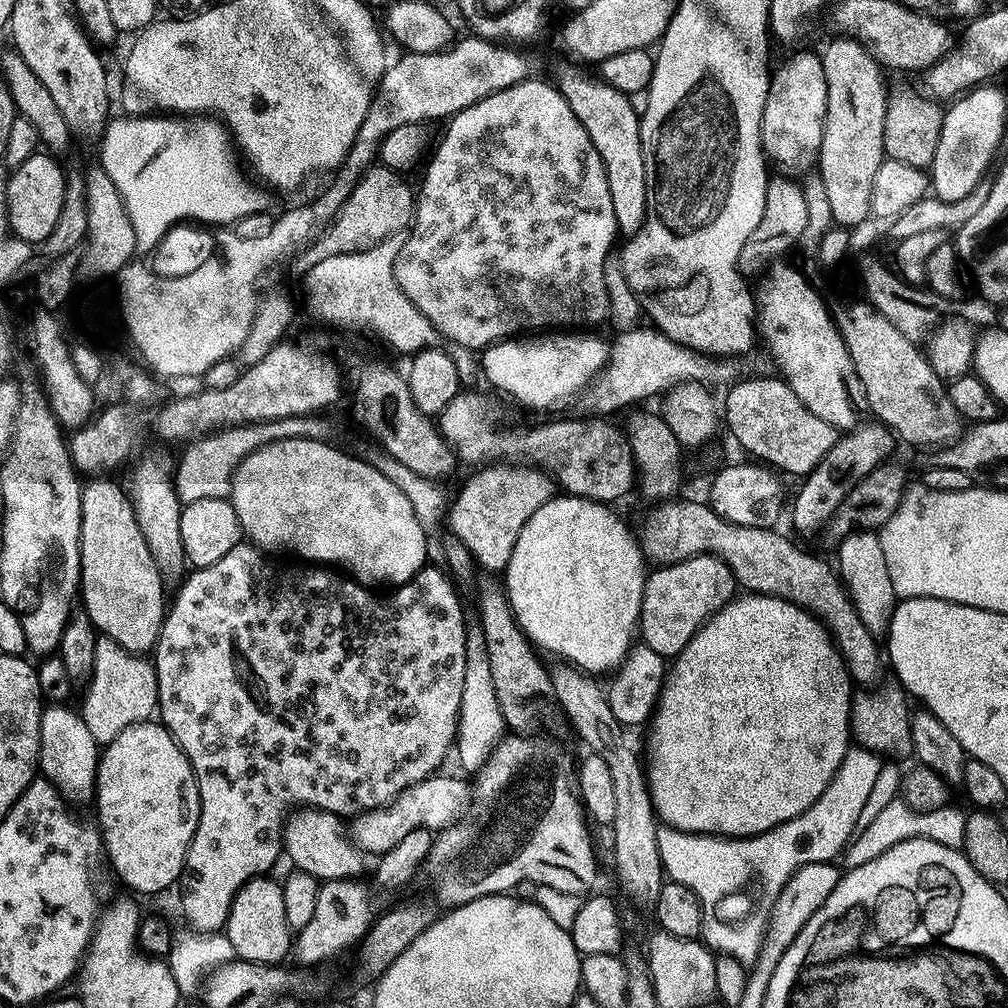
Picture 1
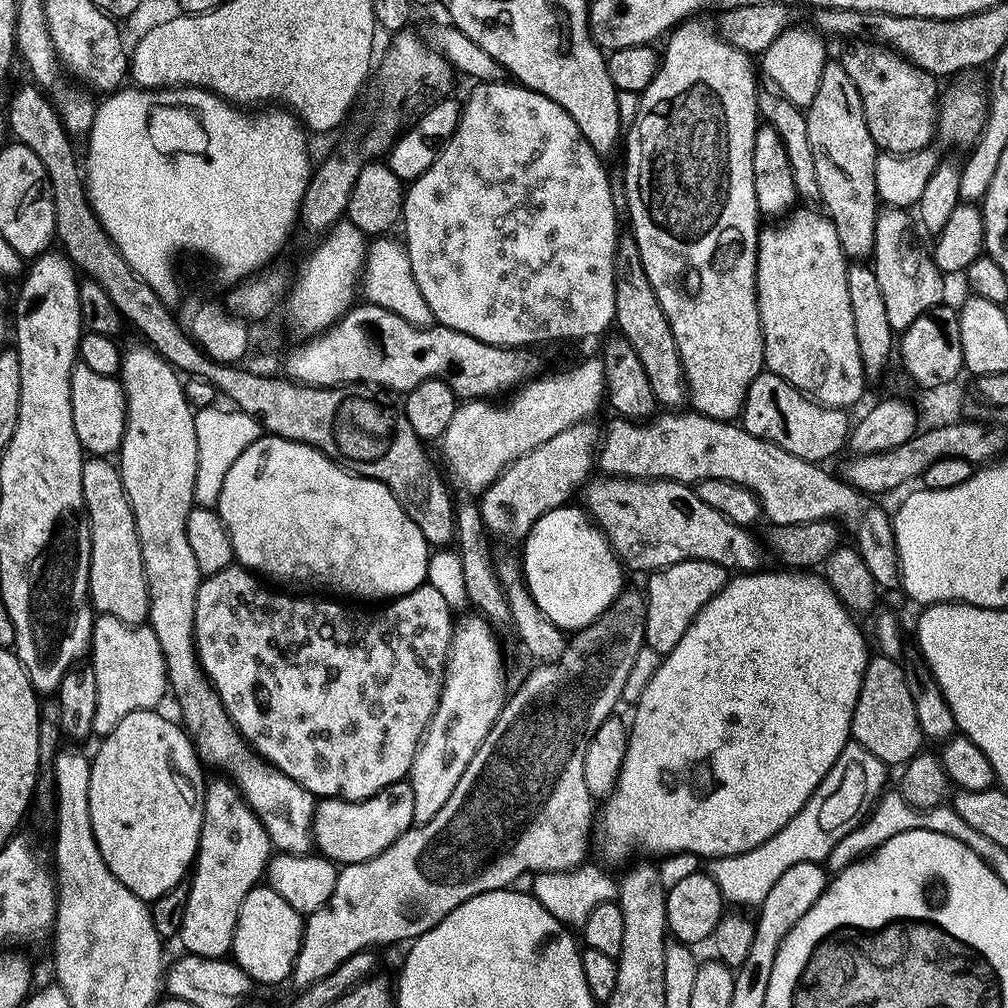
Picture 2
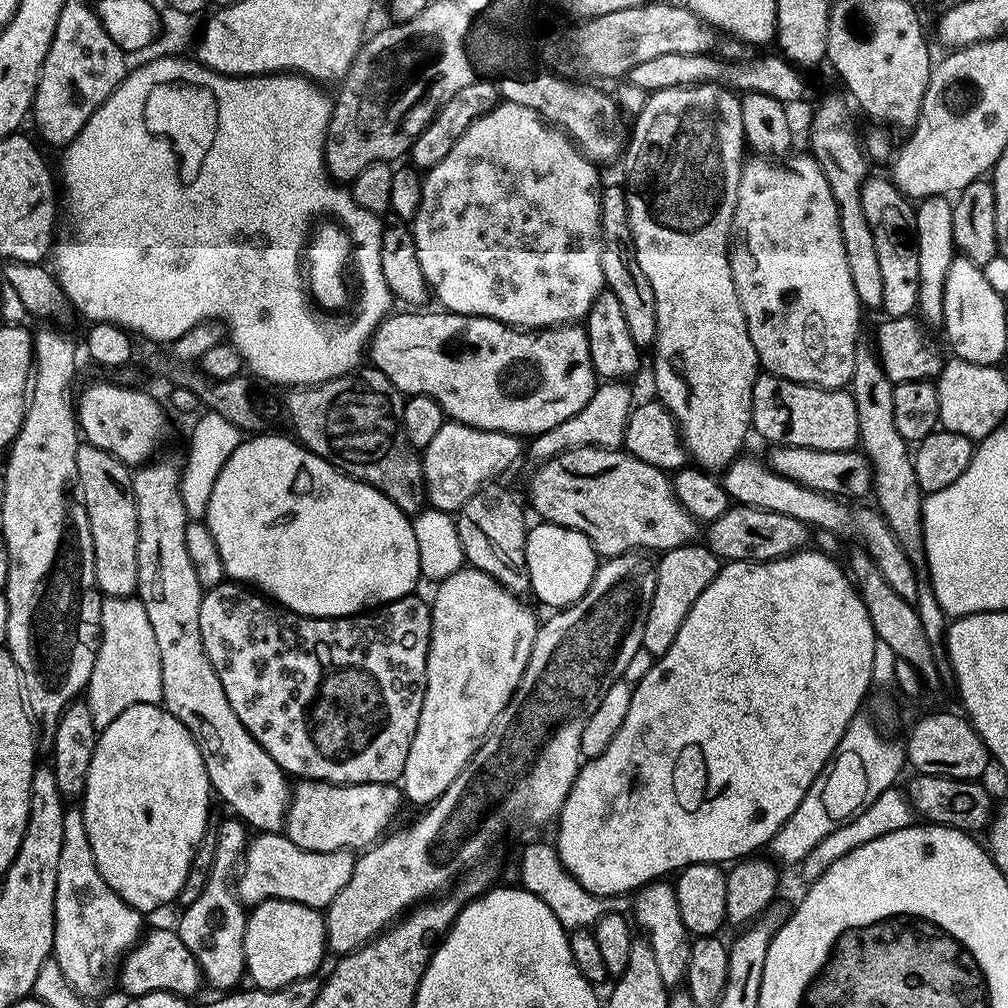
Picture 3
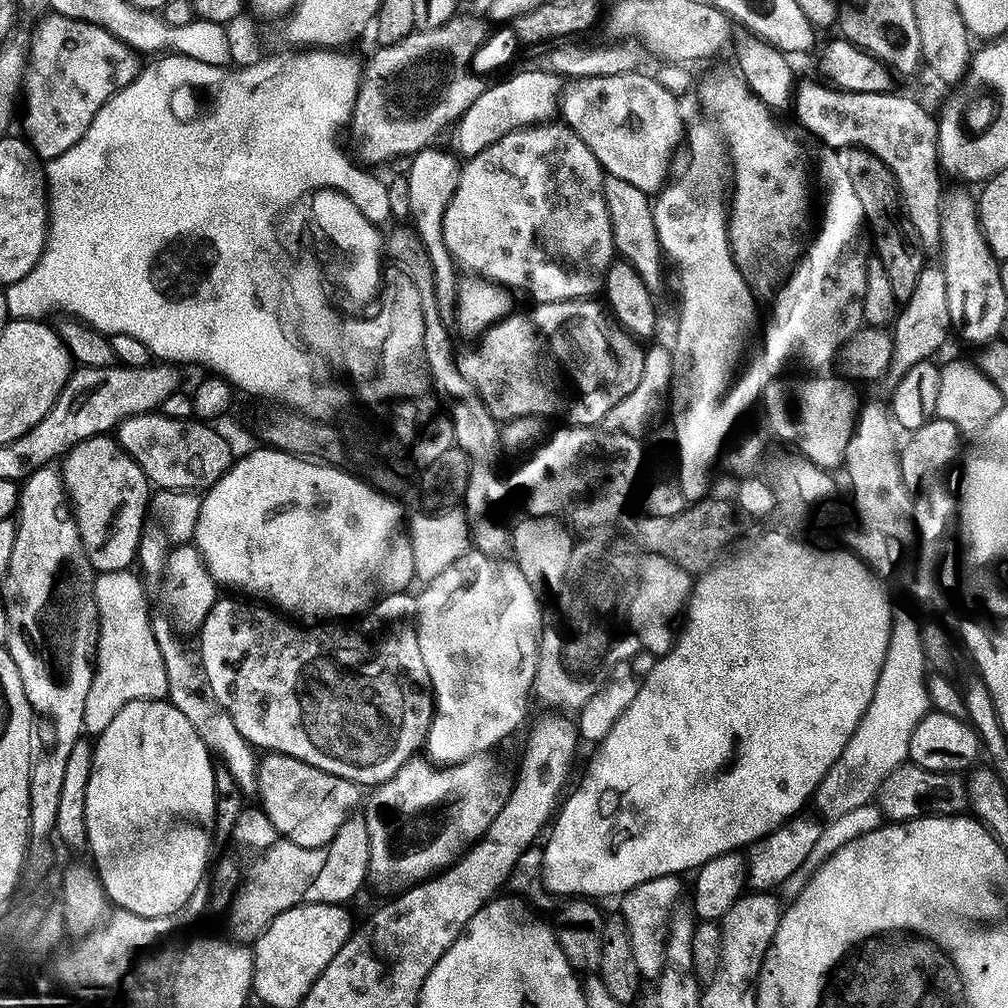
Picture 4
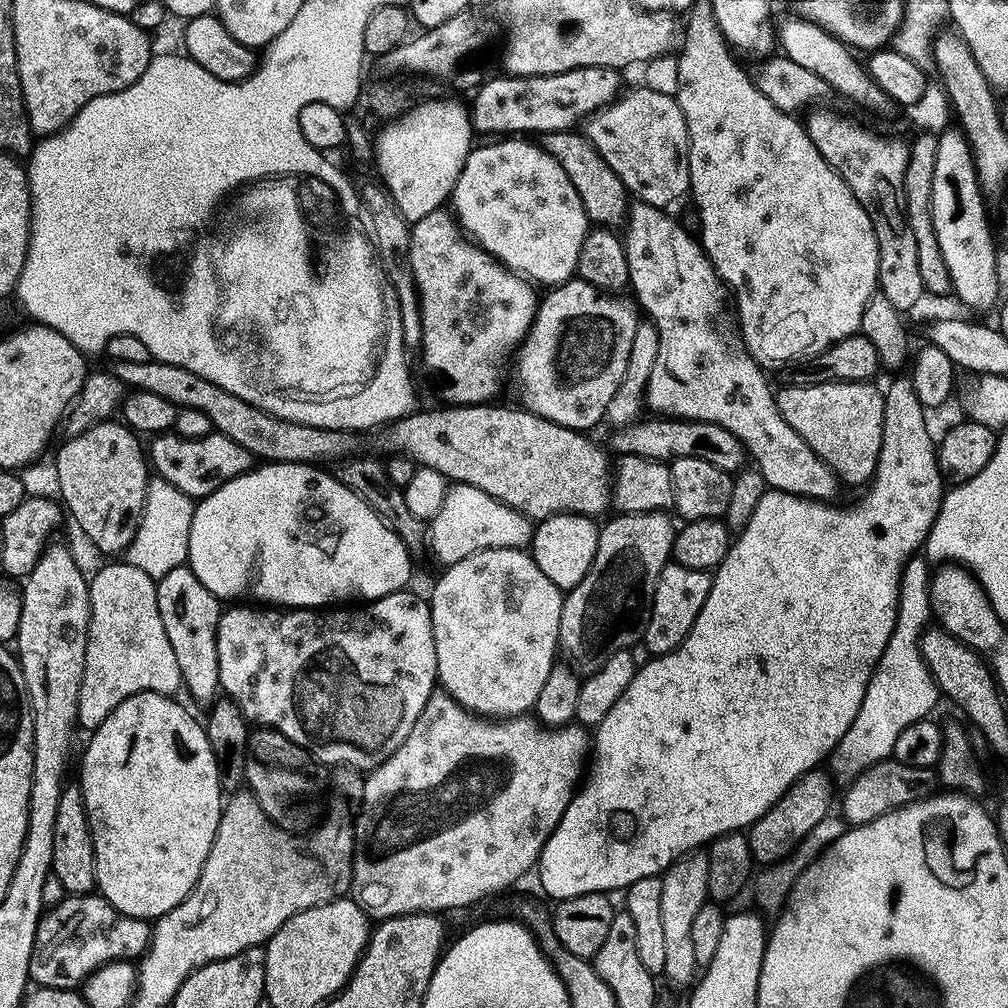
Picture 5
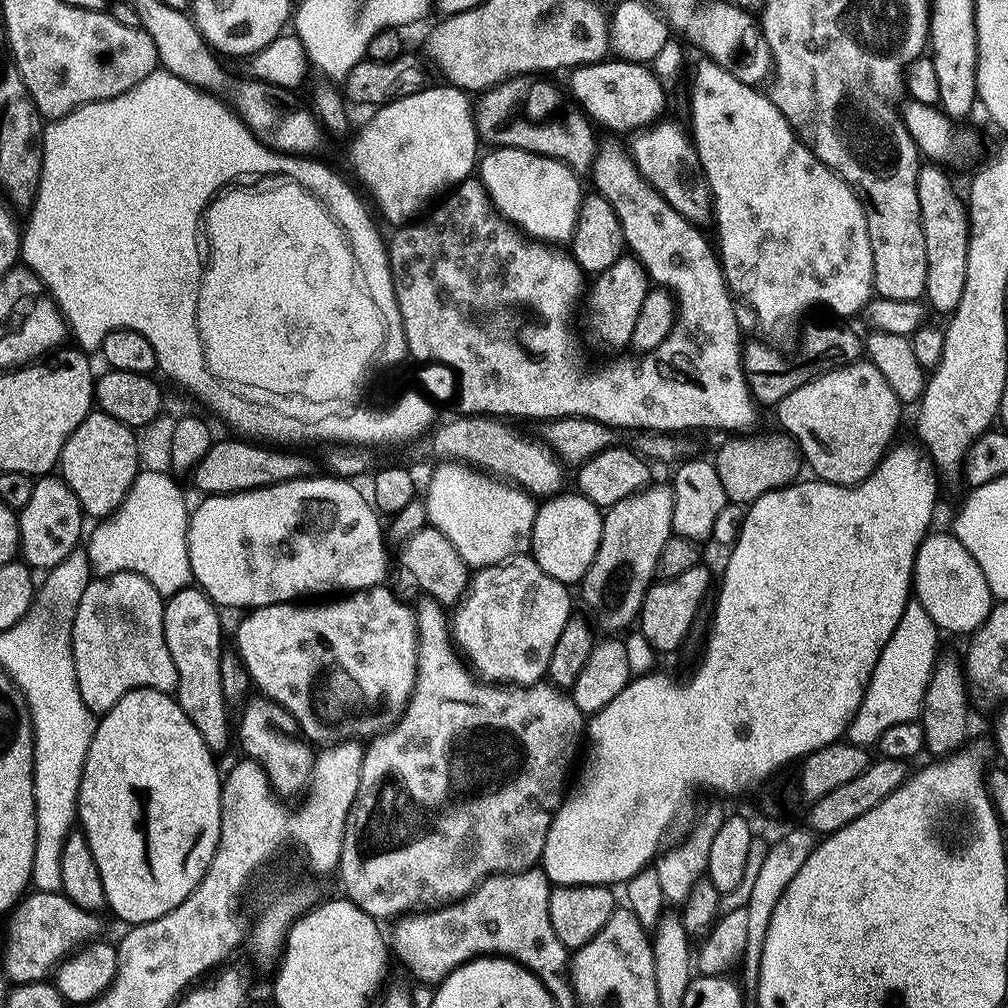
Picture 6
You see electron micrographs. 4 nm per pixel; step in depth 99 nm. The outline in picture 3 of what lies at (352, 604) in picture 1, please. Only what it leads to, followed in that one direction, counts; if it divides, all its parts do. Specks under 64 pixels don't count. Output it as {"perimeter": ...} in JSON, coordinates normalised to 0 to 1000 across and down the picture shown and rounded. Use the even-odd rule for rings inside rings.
{"perimeter":[[[221,577],[222,579],[214,579],[210,584],[205,584],[200,593],[200,601],[198,602],[198,612],[196,613],[196,621],[200,625],[200,637],[204,649],[208,653],[208,657],[212,661],[212,665],[216,669],[216,677],[220,677],[220,685],[224,685],[224,692],[228,692],[228,700],[232,704],[232,708],[236,708],[236,712],[240,716],[240,720],[244,720],[244,724],[256,735],[261,742],[268,748],[268,752],[272,752],[272,756],[276,756],[276,760],[282,763],[287,771],[297,772],[298,774],[315,774],[323,778],[388,778],[396,775],[401,769],[401,761],[403,760],[403,748],[407,748],[407,740],[411,736],[411,724],[415,724],[415,712],[419,708],[419,696],[421,695],[421,686],[423,685],[423,661],[425,660],[425,642],[427,641],[427,633],[429,632],[429,604],[424,594],[420,595],[417,589],[400,591],[397,595],[392,595],[386,599],[382,599],[372,605],[362,606],[360,609],[352,611],[326,611],[324,613],[314,613],[313,611],[297,611],[295,607],[287,607],[285,603],[279,603],[277,599],[269,594],[263,593],[261,590],[255,589],[253,586],[247,585],[245,582],[239,581],[234,577]],[[225,812],[217,814],[215,846],[212,847],[210,868],[204,875],[200,887],[196,888],[190,898],[184,900],[179,906],[177,924],[181,935],[185,935],[185,942],[192,946],[201,971],[206,972],[214,982],[230,982],[244,968],[242,954],[242,920],[246,914],[243,898],[231,884],[231,870],[235,868],[242,842],[245,841],[248,825],[237,813]]]}

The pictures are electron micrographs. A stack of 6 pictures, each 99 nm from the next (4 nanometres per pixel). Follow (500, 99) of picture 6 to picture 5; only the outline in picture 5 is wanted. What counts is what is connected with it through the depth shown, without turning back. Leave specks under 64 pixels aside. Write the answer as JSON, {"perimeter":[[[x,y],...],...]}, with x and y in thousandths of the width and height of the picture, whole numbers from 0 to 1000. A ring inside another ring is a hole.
{"perimeter":[[[572,131],[539,132],[538,145],[563,169],[563,176],[569,181],[569,188],[573,188],[577,196],[584,219],[591,224],[610,227],[611,222],[620,221],[625,205],[625,191],[582,135]]]}

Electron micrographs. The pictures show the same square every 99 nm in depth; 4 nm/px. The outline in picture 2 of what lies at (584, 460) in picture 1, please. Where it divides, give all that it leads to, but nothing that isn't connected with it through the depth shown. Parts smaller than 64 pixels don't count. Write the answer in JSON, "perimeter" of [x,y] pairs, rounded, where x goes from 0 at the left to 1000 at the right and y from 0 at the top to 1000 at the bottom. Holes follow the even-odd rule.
{"perimeter":[[[659,407],[638,419],[630,416],[608,415],[597,429],[593,440],[593,464],[601,472],[622,472],[625,476],[672,476],[689,482],[698,476],[719,476],[736,482],[750,492],[755,509],[766,515],[767,521],[795,520],[809,516],[832,518],[846,532],[847,543],[862,563],[863,569],[874,584],[889,583],[893,574],[893,560],[889,556],[889,535],[885,512],[868,500],[864,491],[844,484],[832,472],[824,472],[820,463],[805,456],[797,456],[772,442],[744,431],[733,420],[695,413],[689,407]]]}

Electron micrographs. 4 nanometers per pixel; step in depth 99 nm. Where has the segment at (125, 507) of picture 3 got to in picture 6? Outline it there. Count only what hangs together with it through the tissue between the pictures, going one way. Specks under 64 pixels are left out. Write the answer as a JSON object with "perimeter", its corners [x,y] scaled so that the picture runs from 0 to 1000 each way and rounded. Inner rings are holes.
{"perimeter":[[[98,407],[88,409],[85,416],[77,423],[77,427],[73,427],[73,431],[69,431],[69,435],[65,435],[65,442],[62,442],[58,468],[69,482],[69,486],[73,486],[77,498],[83,503],[84,513],[109,512],[125,494],[136,468],[140,467],[134,435],[135,431],[132,426],[117,419],[117,415],[109,415],[109,411]]]}

